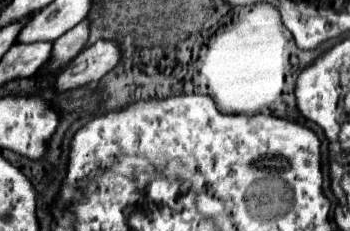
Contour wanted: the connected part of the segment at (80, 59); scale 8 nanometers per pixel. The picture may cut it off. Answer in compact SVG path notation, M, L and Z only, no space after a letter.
M99 39L95 45L85 47L59 75L57 91L69 91L81 85L97 83L107 75L123 57L121 43L111 39Z

